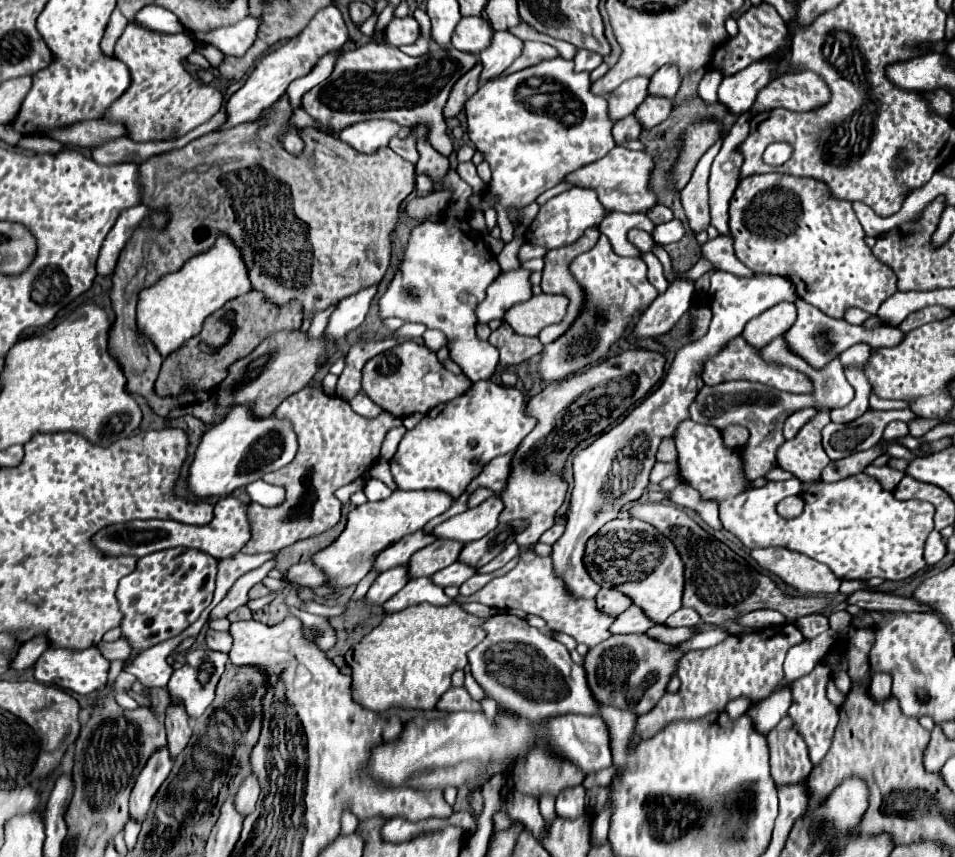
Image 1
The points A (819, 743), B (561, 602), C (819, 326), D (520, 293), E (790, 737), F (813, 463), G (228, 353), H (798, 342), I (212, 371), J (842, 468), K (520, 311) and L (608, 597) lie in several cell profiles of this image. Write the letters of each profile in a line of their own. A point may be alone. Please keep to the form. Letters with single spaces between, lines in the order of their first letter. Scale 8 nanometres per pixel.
A
B
C H
D
E
F
G I
J
K
L

